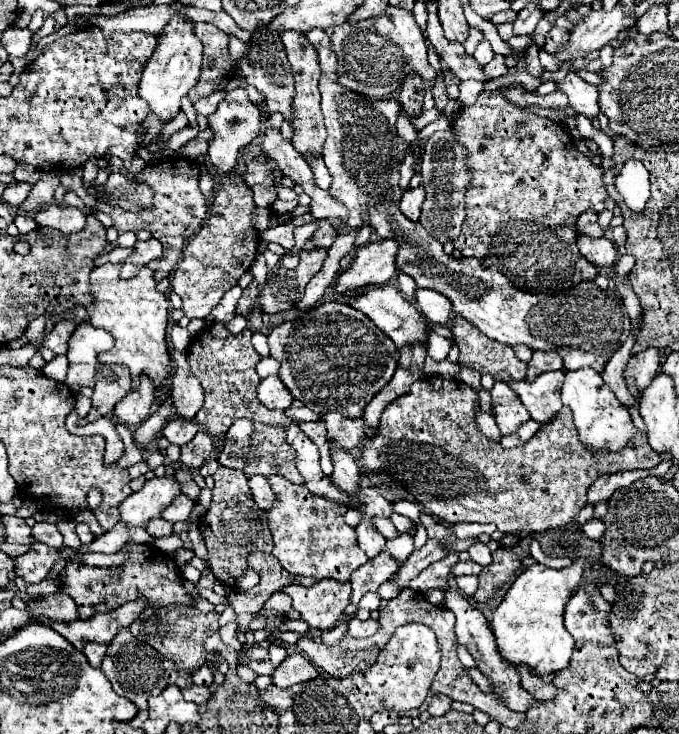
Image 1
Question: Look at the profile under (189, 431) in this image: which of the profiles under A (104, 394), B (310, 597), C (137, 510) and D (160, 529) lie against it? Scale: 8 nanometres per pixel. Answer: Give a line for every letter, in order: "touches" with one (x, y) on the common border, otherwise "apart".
A: apart
B: apart
C: apart
D: apart

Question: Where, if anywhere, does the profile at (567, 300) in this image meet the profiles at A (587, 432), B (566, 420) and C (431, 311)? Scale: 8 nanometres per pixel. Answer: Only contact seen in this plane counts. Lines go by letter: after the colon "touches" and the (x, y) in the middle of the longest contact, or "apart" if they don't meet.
A: touches (584, 367)
B: apart
C: touches (441, 293)

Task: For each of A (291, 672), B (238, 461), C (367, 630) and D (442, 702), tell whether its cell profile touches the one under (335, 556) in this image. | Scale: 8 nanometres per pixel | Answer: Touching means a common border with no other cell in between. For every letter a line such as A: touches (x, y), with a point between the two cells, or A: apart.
A: apart
B: touches (285, 478)
C: apart
D: apart

